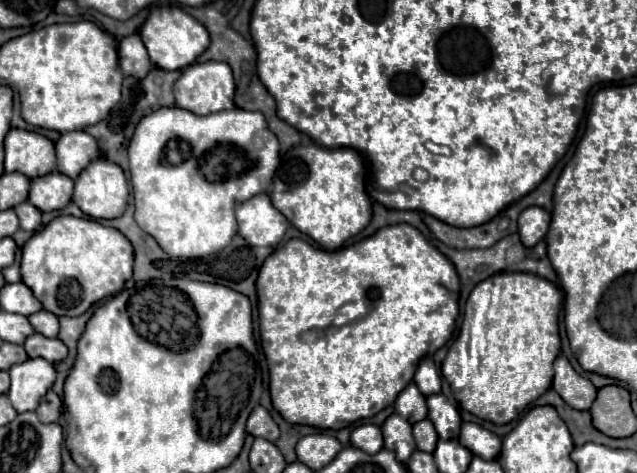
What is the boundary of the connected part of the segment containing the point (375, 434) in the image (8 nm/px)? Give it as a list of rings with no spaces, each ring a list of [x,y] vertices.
[[[361,425],[351,433],[351,443],[359,449],[363,449],[365,453],[377,453],[383,449],[383,435],[381,429],[377,425]]]

